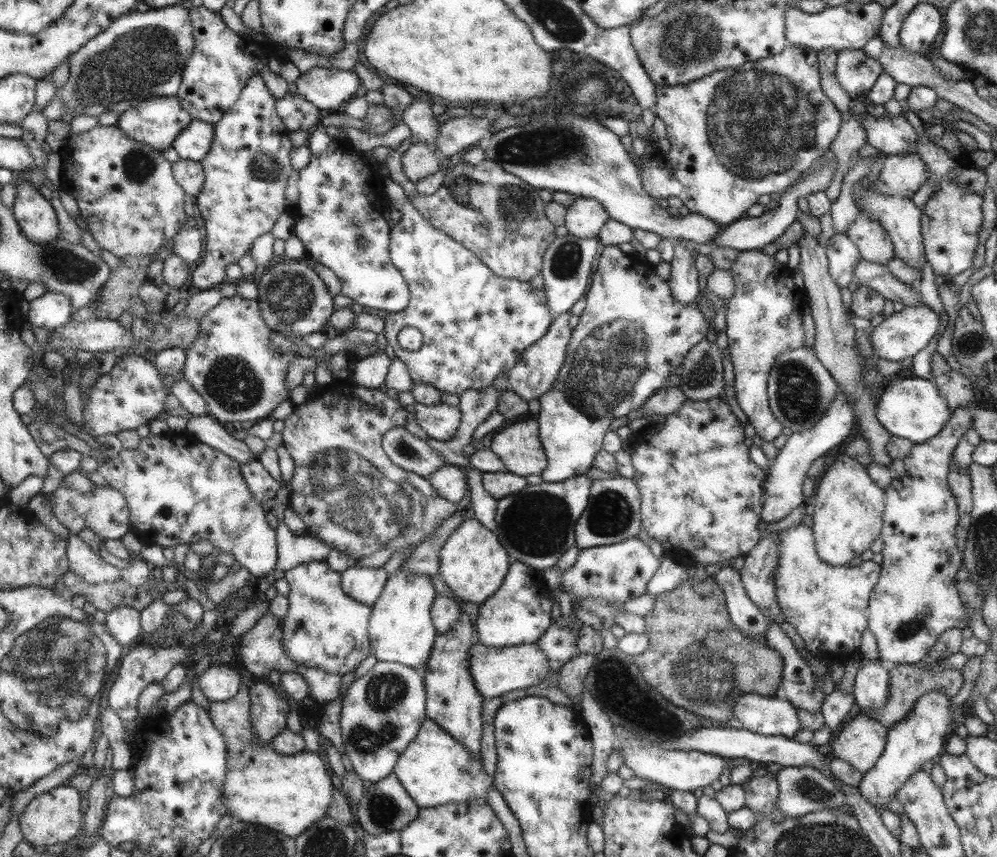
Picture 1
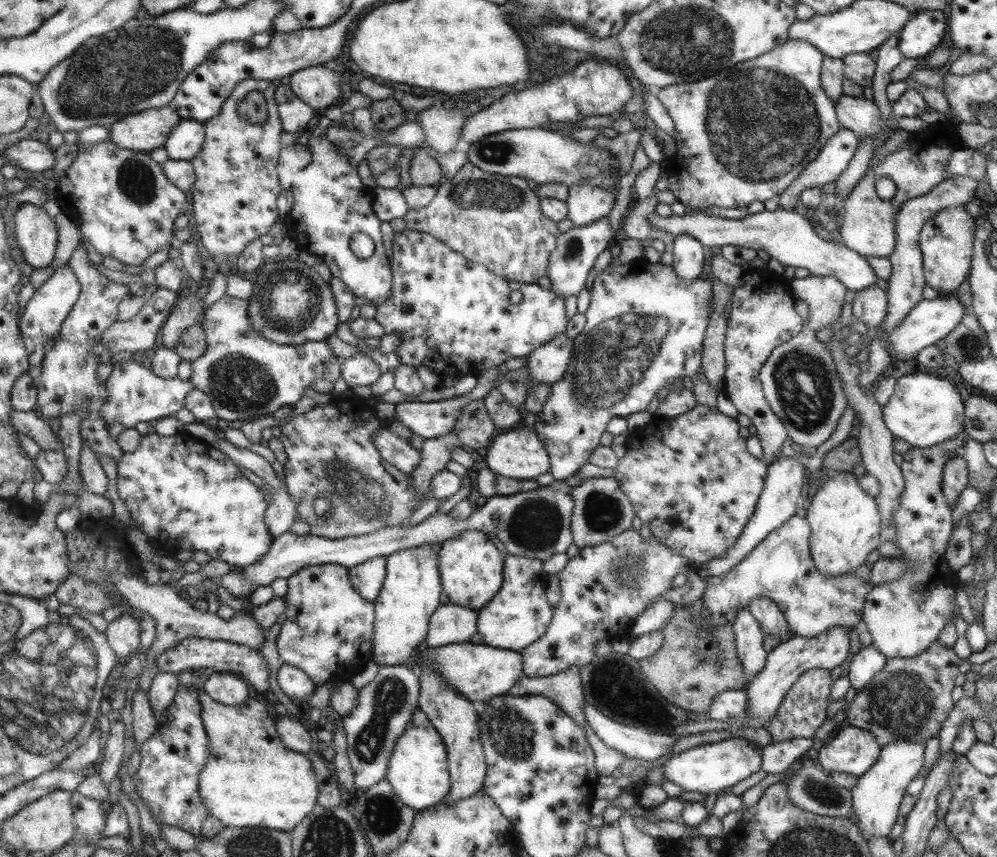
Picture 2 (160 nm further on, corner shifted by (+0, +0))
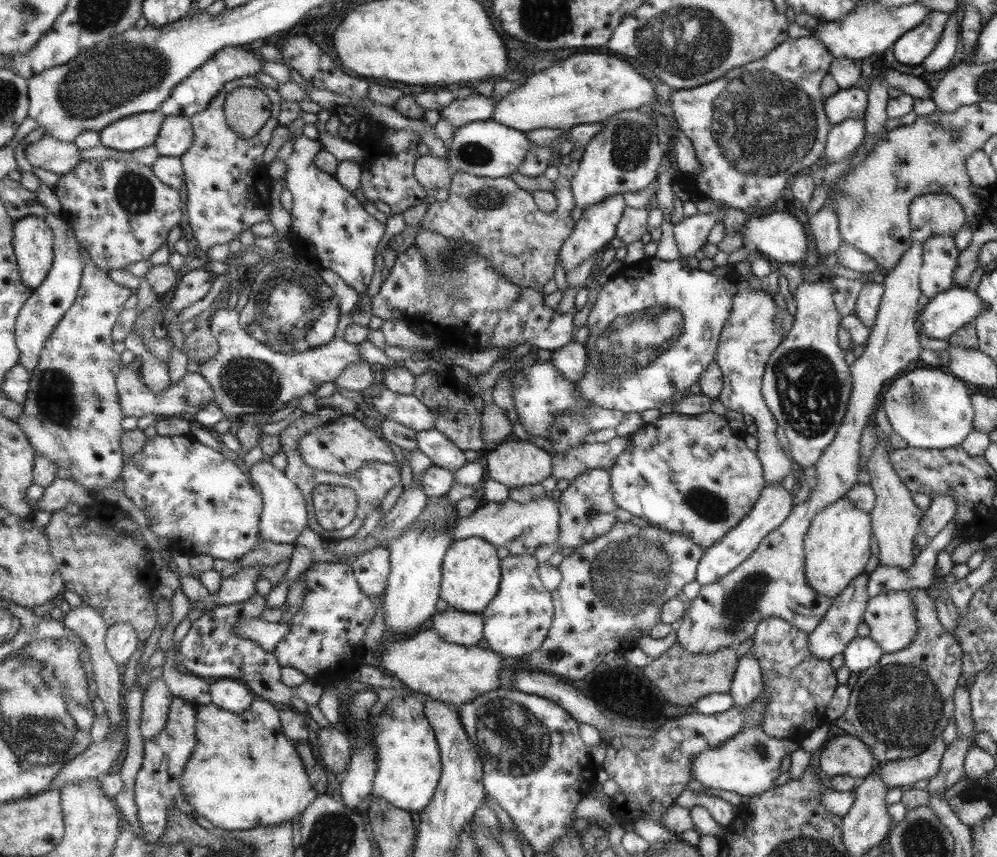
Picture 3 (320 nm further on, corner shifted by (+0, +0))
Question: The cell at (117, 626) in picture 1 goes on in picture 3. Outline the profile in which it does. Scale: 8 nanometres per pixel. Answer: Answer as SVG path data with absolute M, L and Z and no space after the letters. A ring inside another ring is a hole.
M128 623L115 624L109 628L106 646L117 665L126 666L129 658L137 652L139 633Z

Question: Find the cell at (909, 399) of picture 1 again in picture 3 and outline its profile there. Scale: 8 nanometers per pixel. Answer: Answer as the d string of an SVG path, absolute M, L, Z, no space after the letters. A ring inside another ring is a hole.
M919 368L893 380L883 393L880 406L893 432L897 432L909 447L941 450L959 446L970 434L971 420L974 420L971 403L961 380L939 370Z

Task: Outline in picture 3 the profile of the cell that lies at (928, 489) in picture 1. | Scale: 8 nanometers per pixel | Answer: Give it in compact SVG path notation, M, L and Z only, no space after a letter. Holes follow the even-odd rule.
M909 592L881 593L873 598L868 598L862 622L869 628L868 638L880 646L883 655L888 655L891 652L902 651L903 648L909 647L914 642L919 630L917 612L918 606L915 605L914 598L911 598Z

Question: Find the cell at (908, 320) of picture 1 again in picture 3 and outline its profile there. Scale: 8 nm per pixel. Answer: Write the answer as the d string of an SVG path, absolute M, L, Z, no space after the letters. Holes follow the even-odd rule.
M953 286L930 298L916 321L923 336L946 340L962 325L973 323L981 311L975 291Z

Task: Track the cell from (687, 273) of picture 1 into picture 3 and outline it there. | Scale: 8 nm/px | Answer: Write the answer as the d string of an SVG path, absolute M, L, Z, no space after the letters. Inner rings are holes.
M719 208L715 213L699 213L683 217L672 226L672 233L679 260L689 260L693 256L699 256L702 246L706 243L707 234L715 222L722 221L724 212Z

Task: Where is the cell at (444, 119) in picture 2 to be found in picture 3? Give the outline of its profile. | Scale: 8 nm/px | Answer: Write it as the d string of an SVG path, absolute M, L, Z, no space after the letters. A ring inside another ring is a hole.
M471 93L463 100L455 97L454 102L439 111L439 118L450 124L453 134L457 128L471 122L491 119L495 111L495 100L479 93Z

